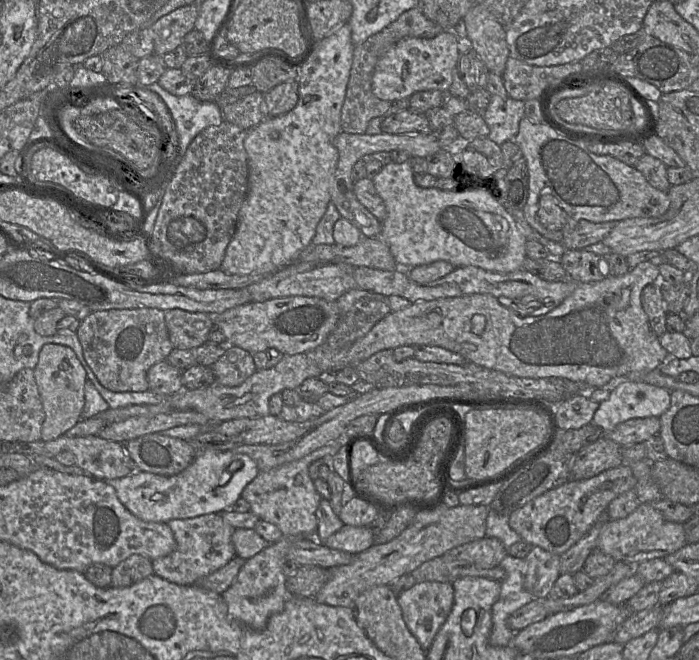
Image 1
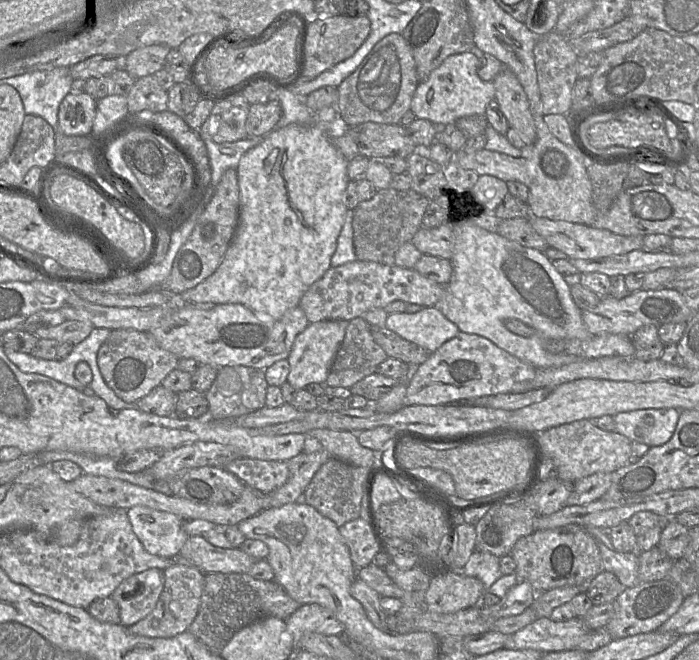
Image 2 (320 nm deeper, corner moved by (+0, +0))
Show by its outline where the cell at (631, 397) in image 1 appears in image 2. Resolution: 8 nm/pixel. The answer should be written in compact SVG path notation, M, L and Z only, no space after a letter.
M669 408L620 412L612 417L615 432L627 437L631 442L654 447L663 445L671 439L679 416L679 410Z

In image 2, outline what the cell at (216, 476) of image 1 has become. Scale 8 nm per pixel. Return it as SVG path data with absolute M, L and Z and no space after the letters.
M133 506L127 509L127 516L133 532L150 554L173 558L189 537L183 530L183 519L172 513Z

